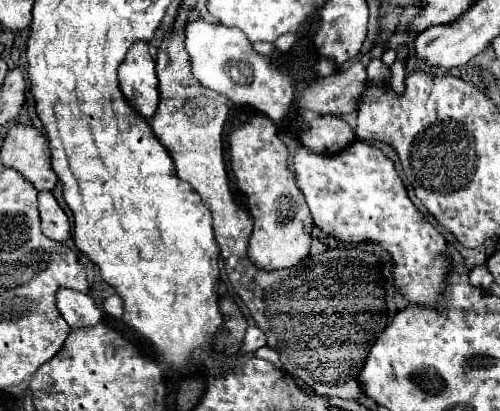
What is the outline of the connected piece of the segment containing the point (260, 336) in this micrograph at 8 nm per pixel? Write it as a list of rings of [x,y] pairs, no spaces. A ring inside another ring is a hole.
[[[249,326],[245,336],[243,336],[243,344],[239,348],[239,354],[251,354],[251,352],[255,352],[257,348],[261,348],[265,344],[267,344],[265,334],[257,326]]]

